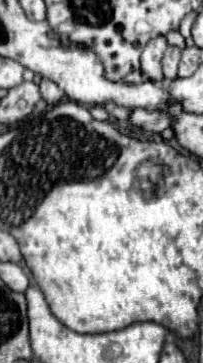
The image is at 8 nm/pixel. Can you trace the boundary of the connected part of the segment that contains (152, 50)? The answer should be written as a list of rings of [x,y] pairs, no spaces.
[[[155,36],[149,40],[149,44],[145,46],[143,56],[141,56],[141,70],[143,70],[145,78],[153,78],[155,82],[163,80],[161,58],[163,58],[163,52],[167,50],[167,46],[169,44],[167,44],[165,36]]]

